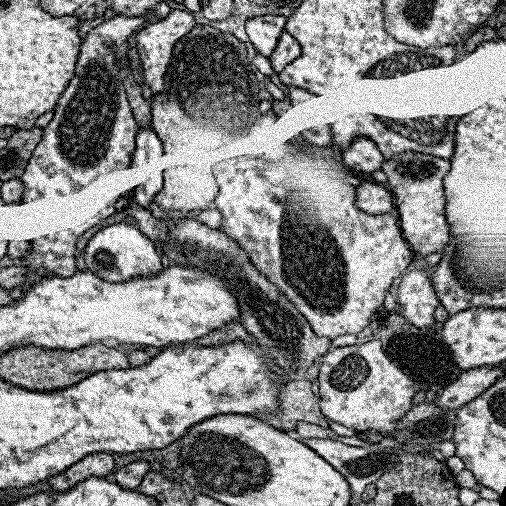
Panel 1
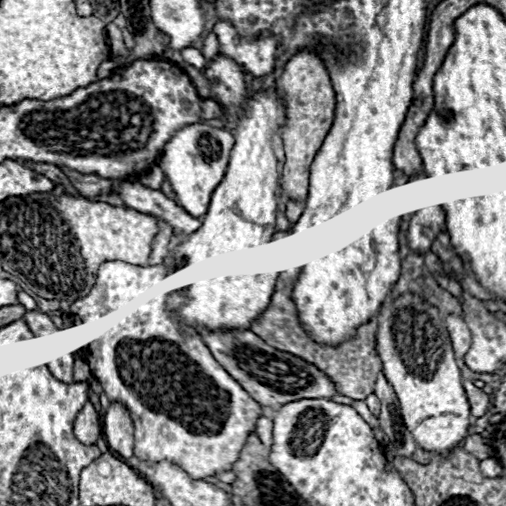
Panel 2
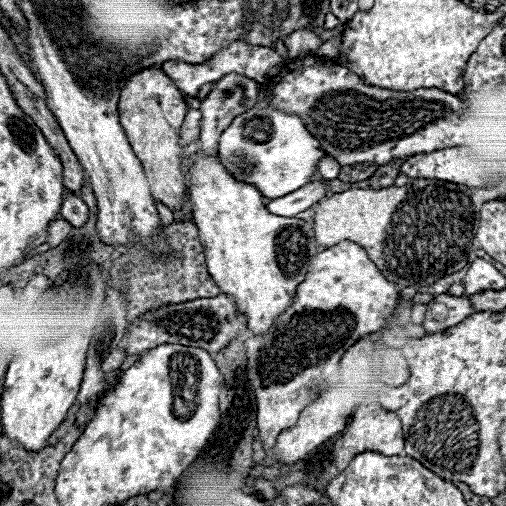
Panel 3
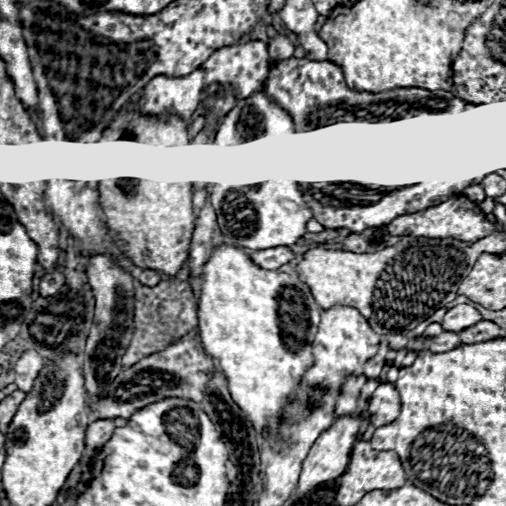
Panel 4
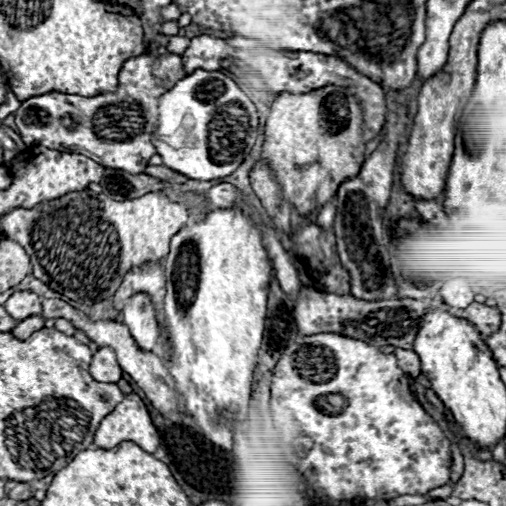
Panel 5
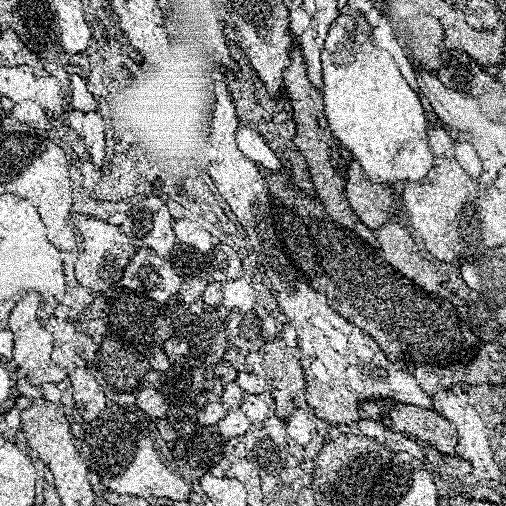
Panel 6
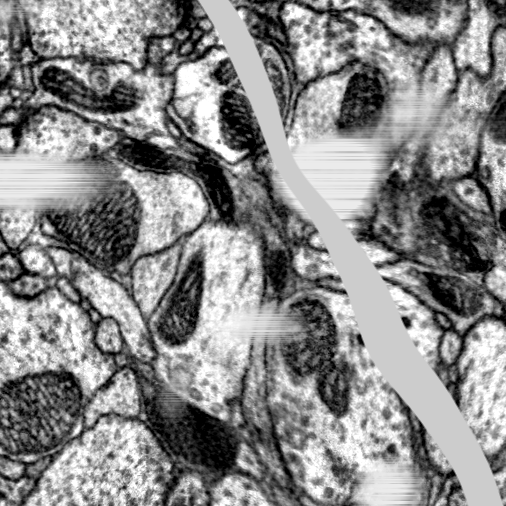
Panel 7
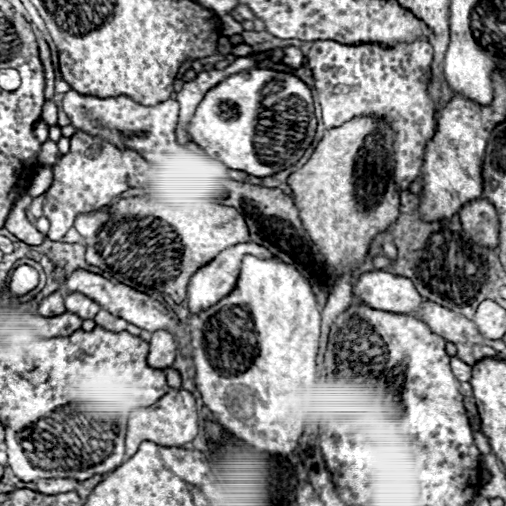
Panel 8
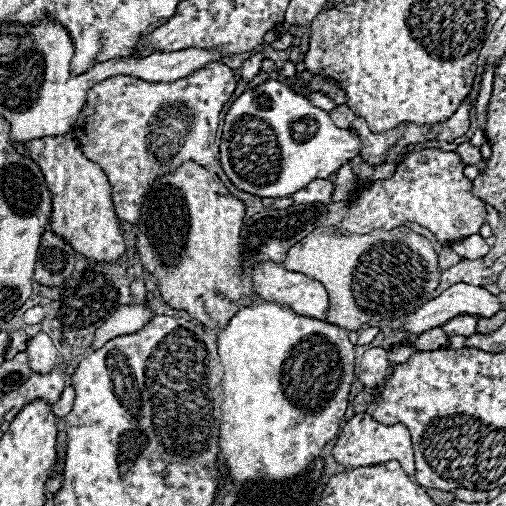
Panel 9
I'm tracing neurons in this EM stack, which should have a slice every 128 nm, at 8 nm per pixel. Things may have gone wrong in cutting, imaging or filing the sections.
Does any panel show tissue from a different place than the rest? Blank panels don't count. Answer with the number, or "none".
6

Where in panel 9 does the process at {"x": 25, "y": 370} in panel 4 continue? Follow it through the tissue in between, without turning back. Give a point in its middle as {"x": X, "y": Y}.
{"x": 42, "y": 355}

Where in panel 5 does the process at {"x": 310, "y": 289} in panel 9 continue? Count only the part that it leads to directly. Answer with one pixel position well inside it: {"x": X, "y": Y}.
{"x": 139, "y": 315}

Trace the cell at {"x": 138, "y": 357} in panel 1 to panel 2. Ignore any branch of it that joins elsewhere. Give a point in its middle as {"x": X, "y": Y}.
{"x": 293, "y": 210}

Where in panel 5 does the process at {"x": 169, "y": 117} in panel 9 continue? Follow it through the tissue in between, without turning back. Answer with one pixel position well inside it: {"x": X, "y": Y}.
{"x": 291, "y": 72}

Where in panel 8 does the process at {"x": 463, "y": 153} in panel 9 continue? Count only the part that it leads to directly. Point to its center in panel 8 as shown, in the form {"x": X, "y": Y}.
{"x": 48, "y": 154}

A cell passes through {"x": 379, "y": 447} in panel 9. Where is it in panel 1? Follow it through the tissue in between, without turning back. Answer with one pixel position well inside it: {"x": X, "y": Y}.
{"x": 421, "y": 199}

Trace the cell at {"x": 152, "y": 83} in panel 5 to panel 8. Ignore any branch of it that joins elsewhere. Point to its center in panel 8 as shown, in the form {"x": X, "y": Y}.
{"x": 150, "y": 131}

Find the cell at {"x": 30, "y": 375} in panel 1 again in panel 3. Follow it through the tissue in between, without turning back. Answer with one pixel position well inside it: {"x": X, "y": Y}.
{"x": 152, "y": 110}

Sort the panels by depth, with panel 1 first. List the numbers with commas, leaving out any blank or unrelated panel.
1, 2, 3, 4, 5, 7, 8, 9

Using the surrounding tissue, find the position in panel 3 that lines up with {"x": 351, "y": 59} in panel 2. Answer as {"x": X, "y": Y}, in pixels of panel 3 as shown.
{"x": 90, "y": 54}

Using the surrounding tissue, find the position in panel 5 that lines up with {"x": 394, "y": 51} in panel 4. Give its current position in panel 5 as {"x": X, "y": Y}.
{"x": 66, "y": 52}

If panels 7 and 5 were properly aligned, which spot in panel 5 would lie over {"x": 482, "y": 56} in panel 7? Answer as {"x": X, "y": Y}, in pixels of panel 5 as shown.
{"x": 442, "y": 71}

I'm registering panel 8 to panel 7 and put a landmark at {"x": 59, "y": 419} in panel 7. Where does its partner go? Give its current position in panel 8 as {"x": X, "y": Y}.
{"x": 98, "y": 440}

